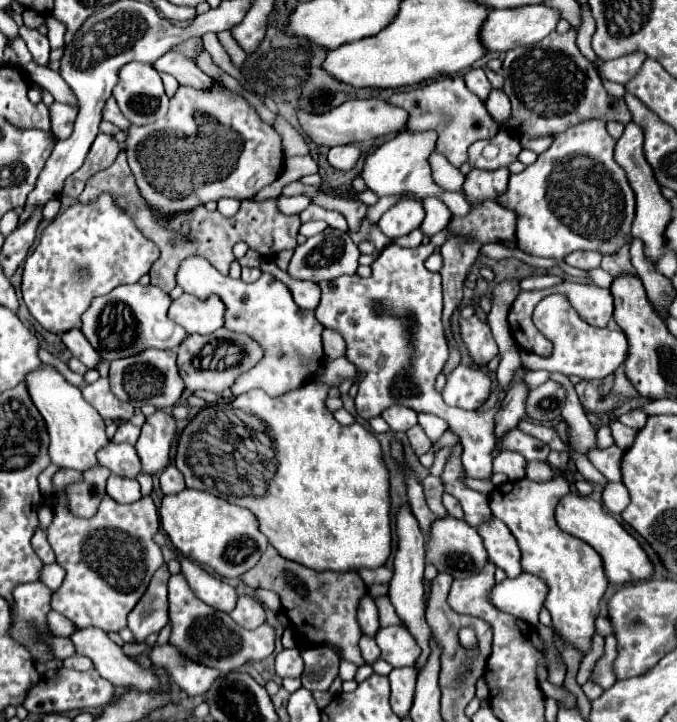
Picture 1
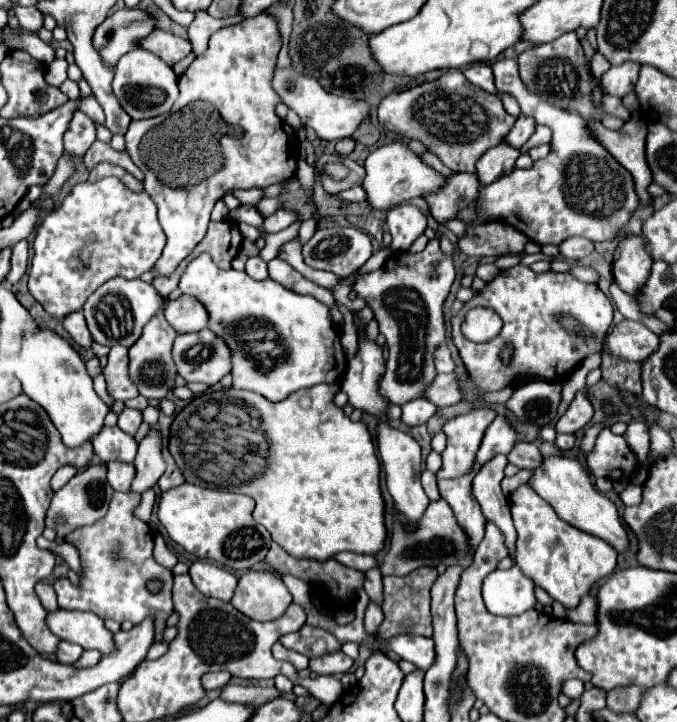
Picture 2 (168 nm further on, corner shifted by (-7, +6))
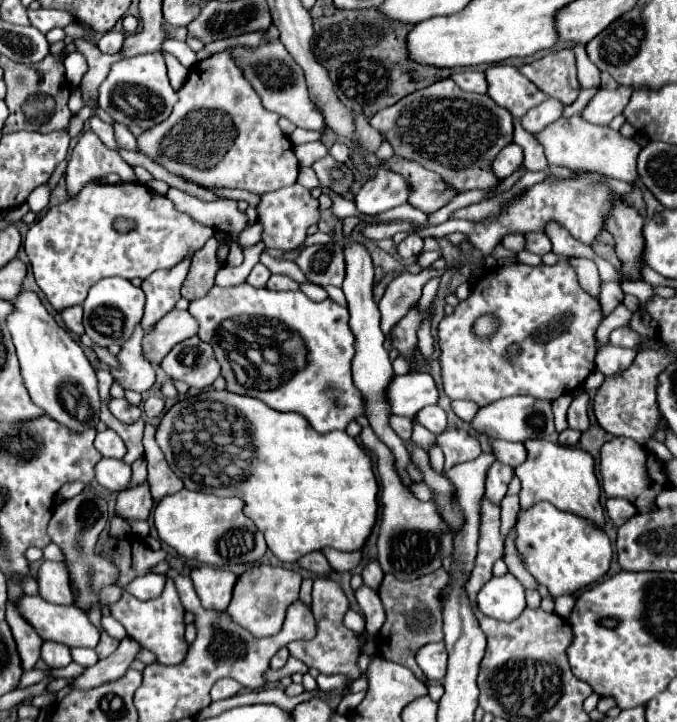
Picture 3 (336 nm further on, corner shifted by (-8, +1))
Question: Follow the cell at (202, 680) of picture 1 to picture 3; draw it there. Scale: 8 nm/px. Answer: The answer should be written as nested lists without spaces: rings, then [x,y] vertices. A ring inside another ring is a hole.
[[[220,679],[214,683],[212,687],[212,701],[220,701],[220,699],[228,699],[228,697],[234,697],[242,691],[244,687],[234,681],[234,679]]]

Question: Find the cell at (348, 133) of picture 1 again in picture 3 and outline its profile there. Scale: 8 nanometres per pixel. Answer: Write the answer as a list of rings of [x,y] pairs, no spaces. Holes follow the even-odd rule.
[[[268,41],[258,47],[246,47],[246,45],[234,45],[228,49],[232,53],[232,59],[236,59],[236,65],[242,69],[244,77],[250,81],[254,91],[260,95],[262,105],[268,111],[274,111],[286,119],[290,119],[296,127],[302,129],[322,129],[324,117],[316,103],[308,97],[304,73],[296,61],[292,61],[290,53],[284,49],[280,41]]]

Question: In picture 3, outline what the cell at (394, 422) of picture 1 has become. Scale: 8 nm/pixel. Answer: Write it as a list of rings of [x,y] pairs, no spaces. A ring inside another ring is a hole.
[[[428,405],[428,407],[424,407],[424,409],[416,415],[416,419],[418,419],[428,431],[432,431],[434,435],[440,435],[440,433],[448,427],[446,413],[444,413],[444,409],[440,409],[438,405]]]

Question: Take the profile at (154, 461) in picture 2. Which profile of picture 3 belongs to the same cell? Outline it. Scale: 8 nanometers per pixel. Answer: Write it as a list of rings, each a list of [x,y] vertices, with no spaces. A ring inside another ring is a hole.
[[[146,483],[136,489],[124,489],[118,495],[116,515],[126,521],[146,521],[152,507],[154,507],[154,501],[150,495],[150,487]]]

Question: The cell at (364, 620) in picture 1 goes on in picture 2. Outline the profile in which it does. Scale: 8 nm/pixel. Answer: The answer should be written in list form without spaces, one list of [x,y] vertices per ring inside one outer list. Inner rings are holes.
[[[379,568],[365,572],[365,586],[363,588],[365,588],[371,602],[383,604],[383,574],[379,572]]]

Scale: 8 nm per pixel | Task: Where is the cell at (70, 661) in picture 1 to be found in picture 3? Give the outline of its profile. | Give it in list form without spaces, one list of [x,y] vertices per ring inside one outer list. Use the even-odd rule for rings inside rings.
[[[44,641],[42,643],[40,657],[50,669],[54,669],[54,667],[60,669],[60,667],[66,667],[68,663],[72,663],[70,649],[66,645],[60,645],[60,643],[54,643],[54,641]]]

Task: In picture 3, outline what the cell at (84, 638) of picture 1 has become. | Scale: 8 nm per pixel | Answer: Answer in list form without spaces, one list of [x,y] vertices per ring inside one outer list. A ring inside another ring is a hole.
[[[22,595],[14,601],[14,607],[20,611],[24,619],[28,619],[28,623],[43,640],[60,641],[68,647],[96,647],[100,639],[98,629],[90,623],[88,615],[80,611],[76,605],[52,605],[38,595]]]

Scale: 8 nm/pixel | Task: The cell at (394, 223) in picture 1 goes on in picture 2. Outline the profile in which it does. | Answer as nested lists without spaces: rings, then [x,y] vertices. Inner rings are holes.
[[[399,204],[387,212],[387,228],[393,236],[391,248],[397,252],[409,250],[411,242],[427,228],[427,216],[413,204]]]

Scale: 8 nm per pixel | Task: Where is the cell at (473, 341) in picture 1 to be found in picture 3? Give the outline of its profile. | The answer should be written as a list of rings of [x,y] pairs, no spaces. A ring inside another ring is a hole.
[[[560,259],[556,265],[524,265],[510,263],[486,271],[472,281],[470,297],[454,307],[452,315],[446,315],[438,325],[438,345],[440,345],[440,369],[444,381],[444,393],[450,399],[474,401],[478,407],[490,405],[498,399],[512,395],[530,395],[536,399],[554,401],[560,395],[578,389],[586,377],[594,371],[596,363],[596,329],[600,325],[602,309],[598,299],[588,295],[576,277],[576,271],[568,259]],[[482,315],[496,315],[498,329],[488,337],[478,337],[472,325]],[[518,345],[520,353],[506,357],[506,349]]]

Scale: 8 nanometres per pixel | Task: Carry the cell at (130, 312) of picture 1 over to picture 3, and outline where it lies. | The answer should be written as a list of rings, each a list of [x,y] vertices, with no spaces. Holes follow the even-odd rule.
[[[108,277],[100,279],[88,293],[84,301],[84,329],[90,339],[100,347],[110,347],[114,343],[124,343],[130,339],[136,323],[142,319],[144,309],[144,291],[134,287],[128,279]]]

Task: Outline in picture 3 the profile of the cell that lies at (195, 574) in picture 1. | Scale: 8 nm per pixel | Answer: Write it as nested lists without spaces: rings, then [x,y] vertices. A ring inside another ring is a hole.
[[[202,565],[192,569],[190,573],[196,593],[202,601],[204,609],[214,609],[214,611],[224,611],[232,599],[232,589],[236,583],[236,575],[226,571],[226,569],[218,569],[218,567],[210,567],[210,565]]]

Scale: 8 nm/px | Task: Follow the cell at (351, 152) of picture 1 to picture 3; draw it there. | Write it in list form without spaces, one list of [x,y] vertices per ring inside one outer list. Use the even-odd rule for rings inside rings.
[[[334,143],[330,147],[330,155],[338,161],[338,163],[346,163],[350,159],[350,149],[346,143]]]

